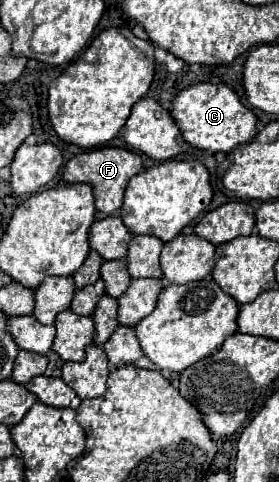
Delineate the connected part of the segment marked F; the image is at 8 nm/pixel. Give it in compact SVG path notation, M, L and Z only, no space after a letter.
M97 148L91 152L81 152L73 156L65 166L63 166L63 180L69 184L91 184L93 186L93 196L95 196L95 208L105 214L113 214L115 210L121 208L123 204L123 194L125 186L131 176L139 174L143 170L141 156L125 150L125 148Z

